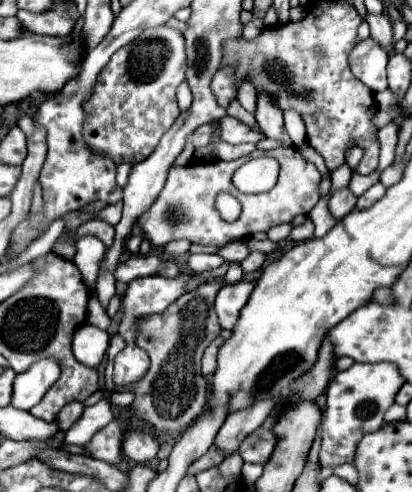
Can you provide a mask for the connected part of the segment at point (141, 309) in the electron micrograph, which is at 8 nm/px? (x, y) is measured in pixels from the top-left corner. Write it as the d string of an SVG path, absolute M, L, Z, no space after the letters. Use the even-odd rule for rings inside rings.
M182 274L176 280L166 276L147 276L132 280L122 302L124 318L118 328L120 336L124 336L126 342L134 342L136 320L140 320L140 316L164 312L168 304L184 294L184 284L188 282L188 278L188 274Z

